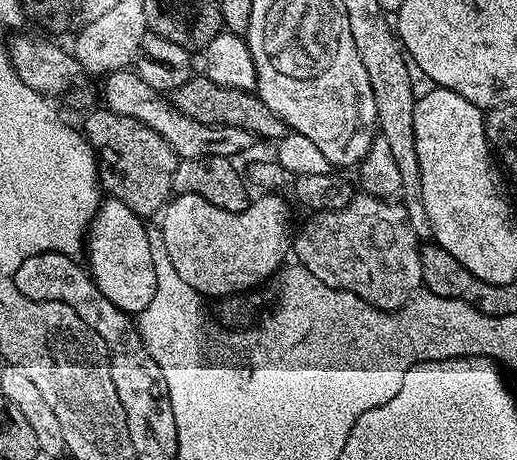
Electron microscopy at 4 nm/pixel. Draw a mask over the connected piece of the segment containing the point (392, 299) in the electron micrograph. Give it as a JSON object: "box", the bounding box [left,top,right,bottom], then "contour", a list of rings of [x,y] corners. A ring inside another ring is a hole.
{"box":[291,194,424,312],"contour":[[[356,194],[351,202],[338,210],[318,212],[307,218],[309,220],[305,222],[304,229],[295,233],[291,251],[294,253],[295,263],[310,270],[310,274],[314,274],[318,282],[326,282],[326,286],[346,290],[362,298],[370,306],[381,308],[383,312],[397,312],[421,291],[424,283],[420,261],[422,244],[403,203],[395,199]]]}

